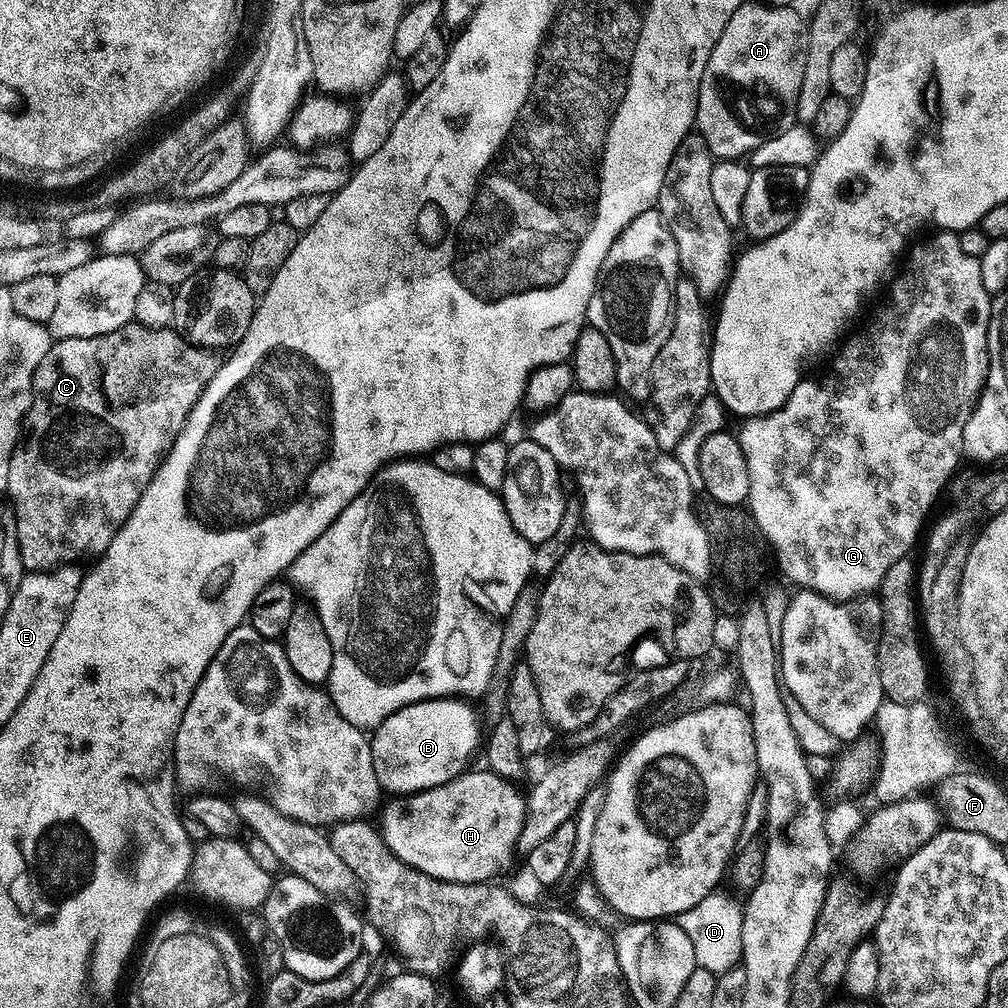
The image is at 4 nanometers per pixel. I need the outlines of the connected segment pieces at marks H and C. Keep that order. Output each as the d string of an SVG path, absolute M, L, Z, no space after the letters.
M465 770L460 776L455 776L450 782L446 782L442 786L434 786L428 788L425 792L413 792L411 794L401 795L399 798L392 798L388 805L384 808L384 813L380 816L380 824L378 823L378 832L382 837L382 843L388 848L398 859L406 866L410 866L414 870L418 870L422 874L428 876L429 881L441 882L446 881L454 884L482 884L491 881L491 876L495 874L499 868L504 867L512 858L512 852L517 851L517 844L521 830L523 830L525 797L518 796L513 790L513 785L508 783L495 773L489 770L483 772L472 772L473 770Z
M137 322L122 326L110 334L98 335L94 338L62 339L53 343L46 358L38 366L32 383L31 406L25 416L26 439L22 447L15 453L10 462L7 495L12 495L12 508L16 511L14 523L16 526L16 542L20 546L20 557L28 572L51 572L55 568L75 565L83 556L99 558L108 549L113 536L127 523L141 493L151 483L154 476L164 463L175 443L176 437L184 430L191 410L204 392L204 387L214 378L218 369L215 351L198 348L183 335L172 332L171 327L150 329Z

